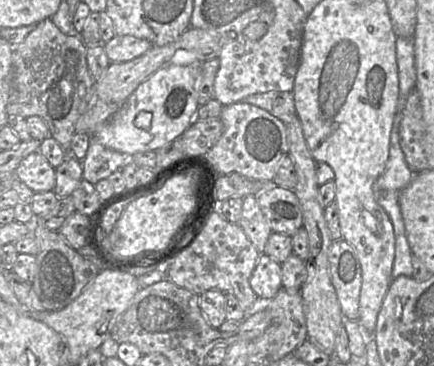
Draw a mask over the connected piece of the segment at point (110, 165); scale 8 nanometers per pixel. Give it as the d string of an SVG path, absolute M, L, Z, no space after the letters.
M90 140L86 156L82 160L83 179L93 185L102 179L107 179L113 172L131 163L131 155L109 149Z

